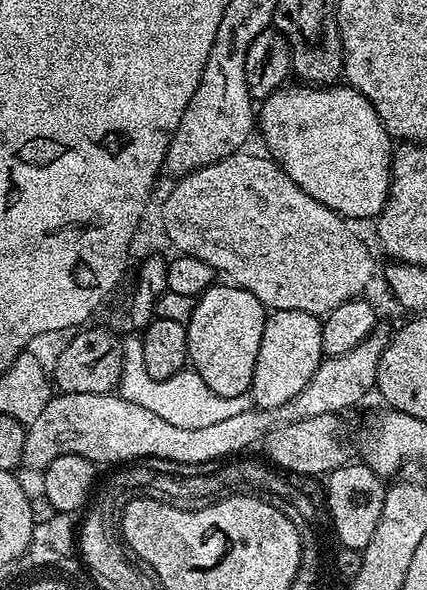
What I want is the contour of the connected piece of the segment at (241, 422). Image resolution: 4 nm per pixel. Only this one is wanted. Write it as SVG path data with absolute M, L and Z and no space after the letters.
M374 328L351 352L322 357L319 368L315 368L315 376L307 380L307 388L303 388L303 392L287 404L270 410L246 408L239 412L239 416L219 420L219 424L211 424L208 428L175 428L175 424L167 424L167 420L155 416L155 412L147 412L147 408L131 404L131 400L122 398L117 392L58 393L50 397L43 412L28 423L21 461L37 472L44 472L51 460L72 454L83 456L95 464L133 464L138 460L153 460L149 458L166 458L169 462L201 468L204 462L240 455L248 451L245 450L248 446L256 442L258 445L275 428L295 424L299 420L311 420L315 416L340 415L341 410L349 410L359 405L369 393L372 395L377 384L379 360L391 337L390 331L381 329Z

